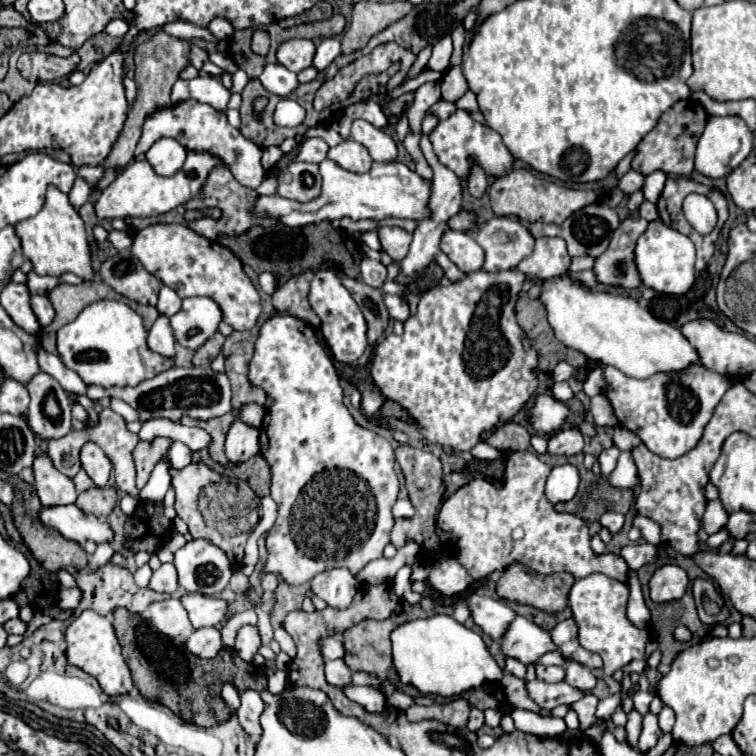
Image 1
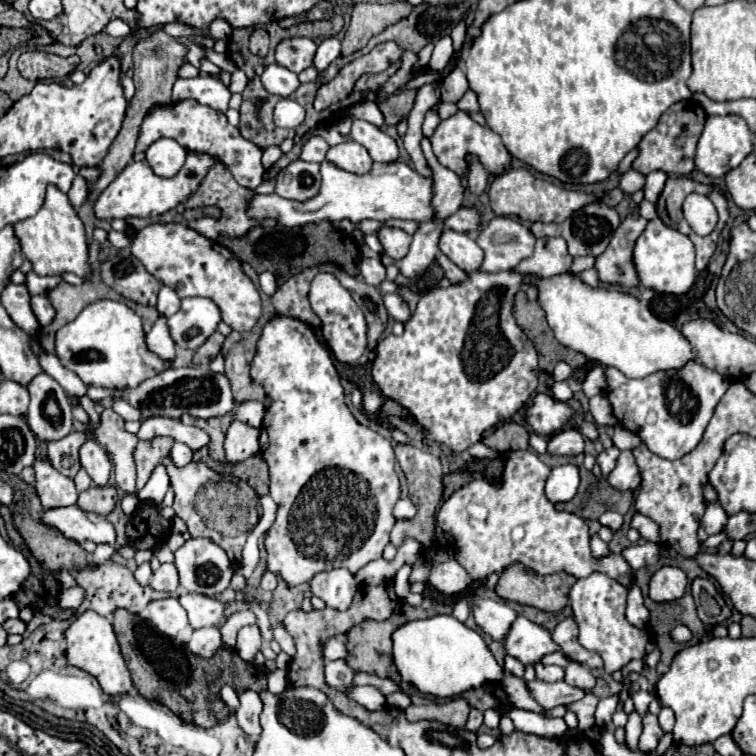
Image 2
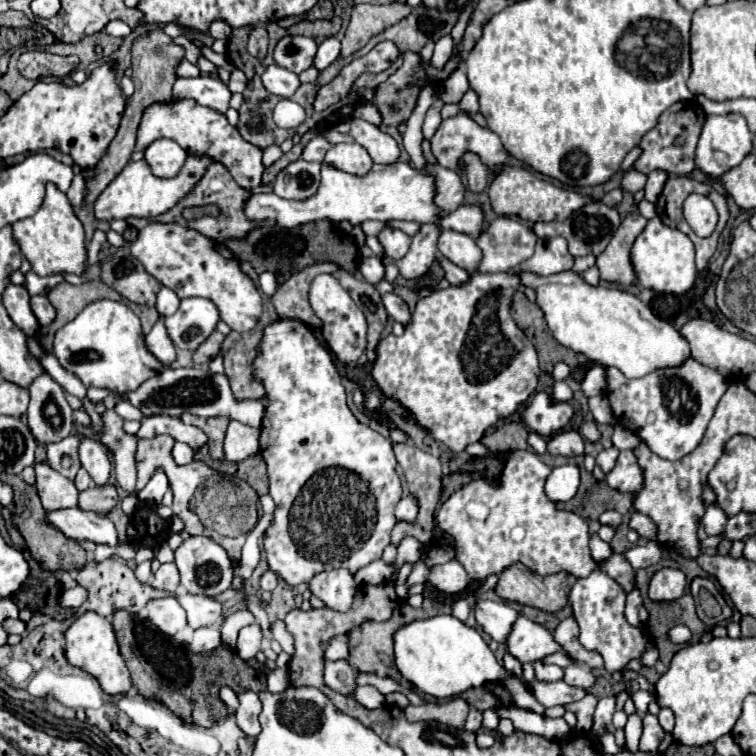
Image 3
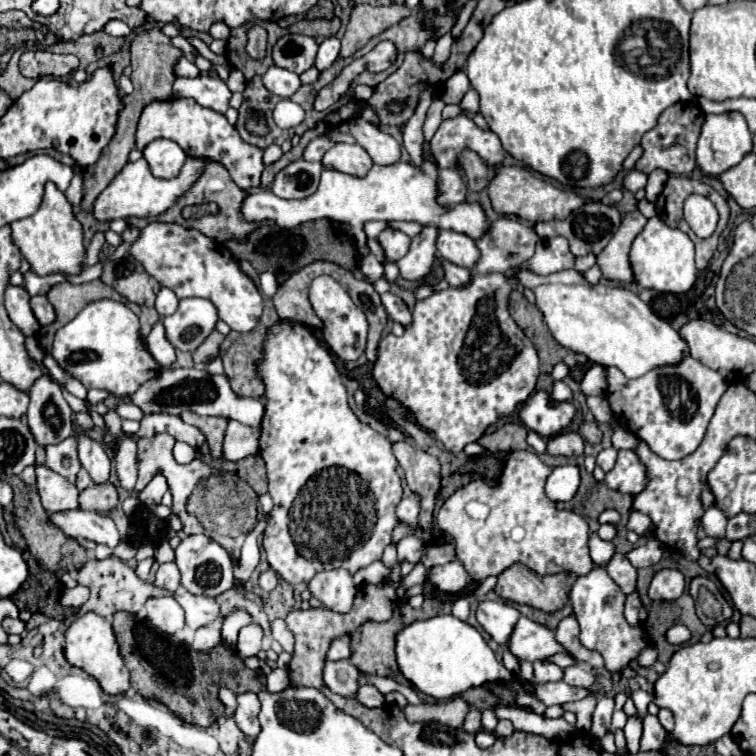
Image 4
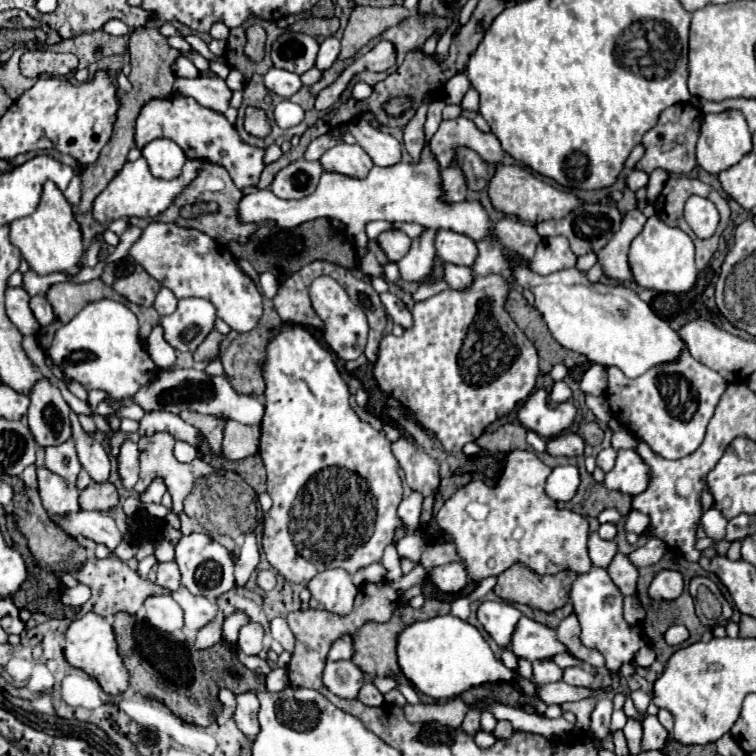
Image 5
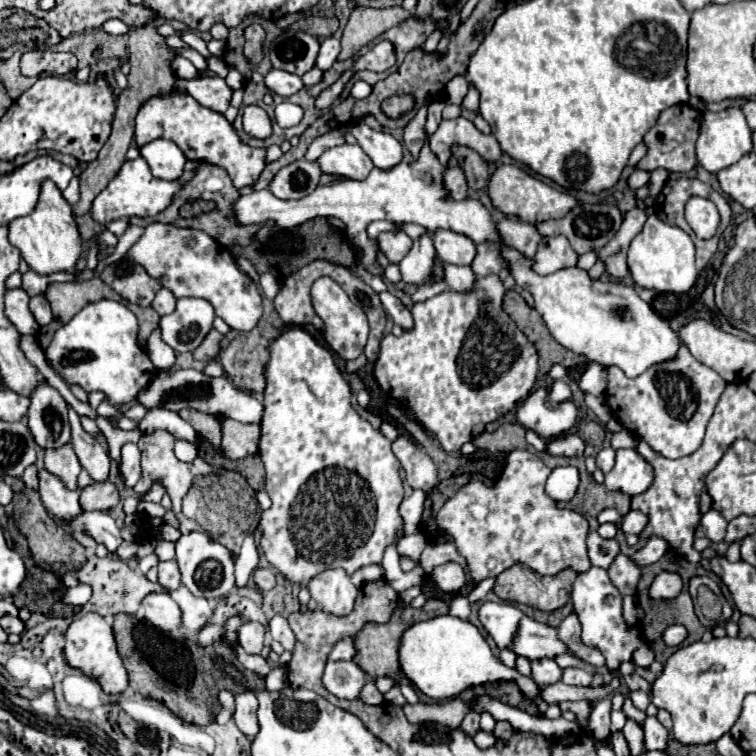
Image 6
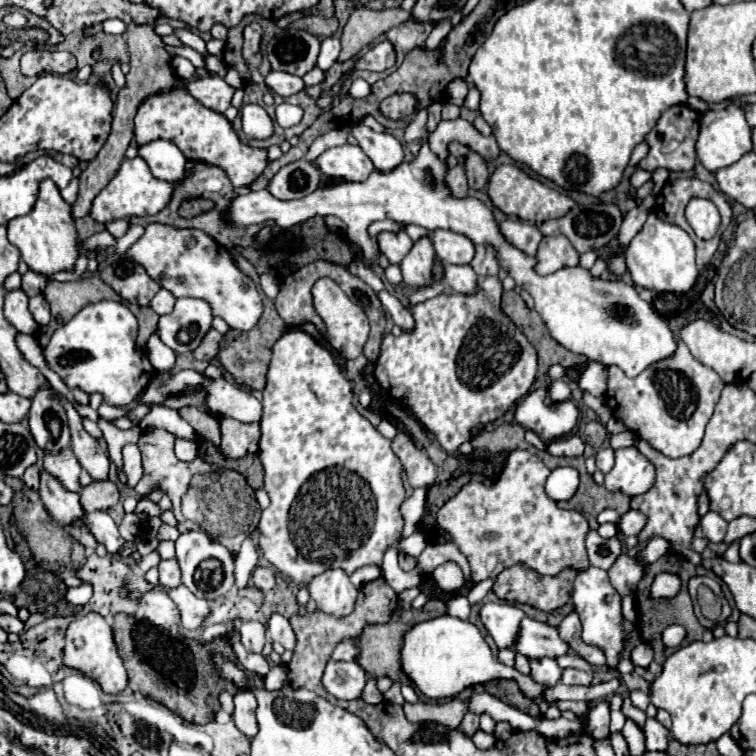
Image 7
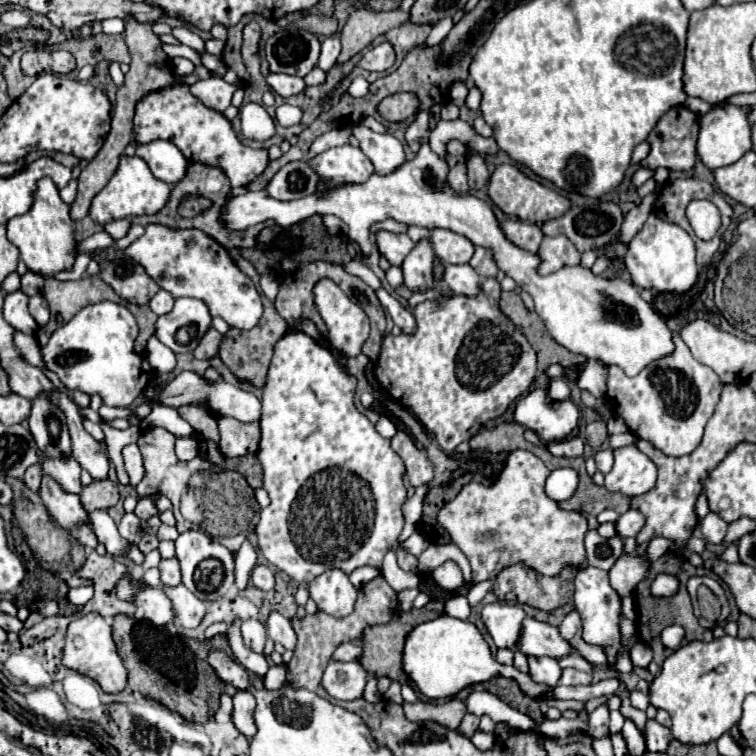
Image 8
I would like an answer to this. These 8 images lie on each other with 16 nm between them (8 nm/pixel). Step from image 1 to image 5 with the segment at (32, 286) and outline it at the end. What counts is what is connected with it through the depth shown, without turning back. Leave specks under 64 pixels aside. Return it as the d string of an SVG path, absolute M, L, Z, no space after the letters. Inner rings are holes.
M28 270L28 272L24 274L24 284L22 284L22 288L24 288L30 296L36 296L36 294L44 294L52 284L56 284L56 282L66 282L66 280L72 280L72 276L70 276L70 274L64 274L64 272L40 276L40 274Z

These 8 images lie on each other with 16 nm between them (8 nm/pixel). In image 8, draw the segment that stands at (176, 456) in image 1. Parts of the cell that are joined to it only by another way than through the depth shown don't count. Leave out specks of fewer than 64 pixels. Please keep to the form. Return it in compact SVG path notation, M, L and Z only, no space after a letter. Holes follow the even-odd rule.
M194 436L176 438L176 456L180 460L192 460L198 454L198 440Z

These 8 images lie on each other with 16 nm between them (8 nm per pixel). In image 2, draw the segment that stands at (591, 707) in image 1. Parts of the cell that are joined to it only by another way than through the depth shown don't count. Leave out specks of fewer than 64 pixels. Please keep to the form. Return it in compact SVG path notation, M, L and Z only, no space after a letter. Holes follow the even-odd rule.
M586 694L582 700L578 702L572 702L568 708L572 712L576 712L578 716L578 728L590 728L594 724L594 710L596 710L596 704L598 704L598 698L594 694Z

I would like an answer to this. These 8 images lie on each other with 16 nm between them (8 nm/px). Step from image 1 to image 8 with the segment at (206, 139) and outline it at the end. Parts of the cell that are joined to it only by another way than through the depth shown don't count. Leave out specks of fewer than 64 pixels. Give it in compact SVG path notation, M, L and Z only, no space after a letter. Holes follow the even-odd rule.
M172 84L172 86L166 86L166 88L160 88L160 90L154 90L154 92L148 92L144 94L138 102L136 102L136 114L134 114L134 138L136 142L140 144L146 144L146 142L152 142L152 140L170 140L172 144L176 144L180 148L180 152L186 156L188 162L200 162L200 164L208 164L208 166L214 166L214 168L220 168L224 170L224 174L228 176L230 184L232 186L248 186L266 166L268 166L268 150L254 150L254 148L248 148L244 146L234 130L232 130L232 124L226 120L224 114L212 110L212 108L206 108L188 88L188 84Z

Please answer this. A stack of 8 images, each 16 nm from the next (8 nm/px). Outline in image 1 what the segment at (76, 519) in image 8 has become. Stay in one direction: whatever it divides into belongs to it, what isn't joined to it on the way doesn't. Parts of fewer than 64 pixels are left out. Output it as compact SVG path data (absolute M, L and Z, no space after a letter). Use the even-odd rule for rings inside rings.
M46 454L36 456L32 468L34 468L34 476L36 476L34 488L40 496L42 506L52 508L52 506L76 502L78 494L76 494L74 482L68 476L64 476L62 472L58 472Z

